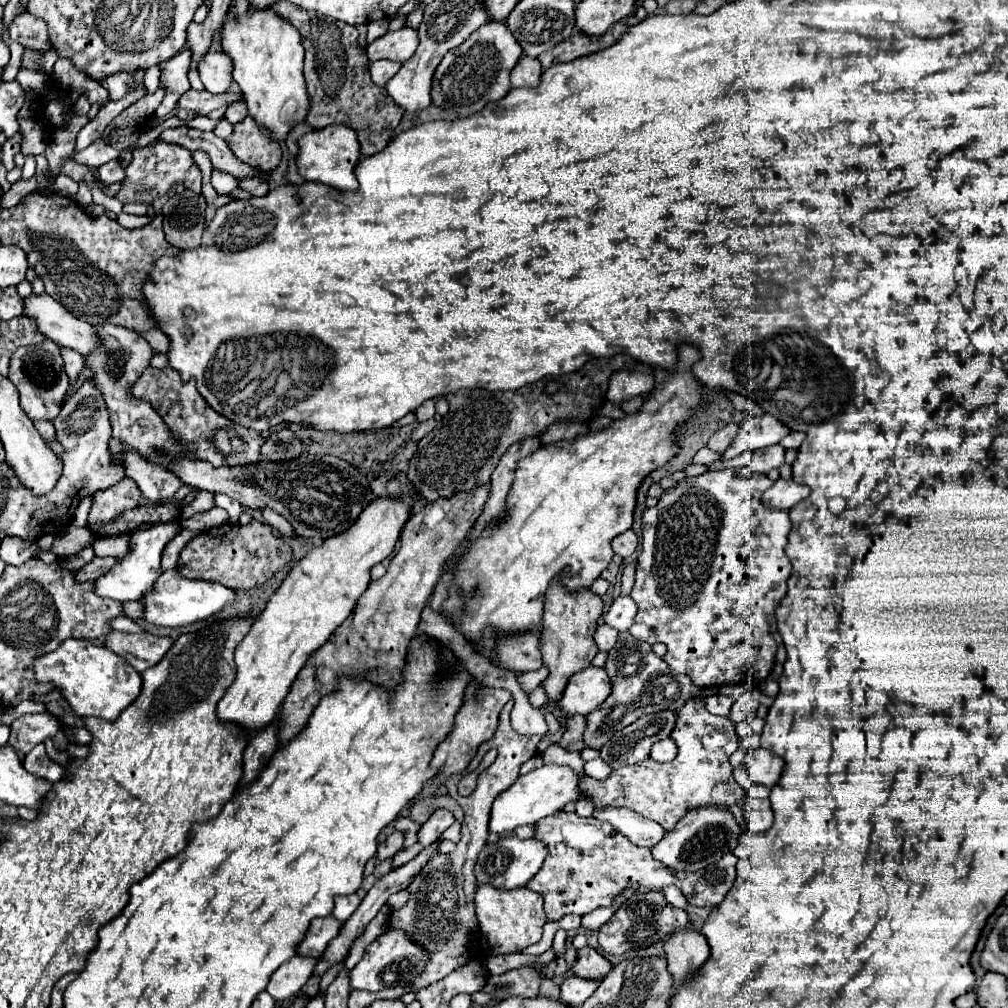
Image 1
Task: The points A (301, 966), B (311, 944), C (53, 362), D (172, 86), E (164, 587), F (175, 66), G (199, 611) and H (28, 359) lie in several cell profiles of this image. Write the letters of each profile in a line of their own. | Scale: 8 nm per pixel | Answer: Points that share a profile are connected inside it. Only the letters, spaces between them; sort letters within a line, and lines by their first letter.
A
B
C H
D F
E G

